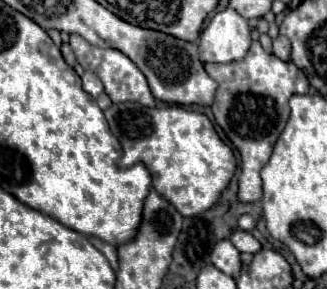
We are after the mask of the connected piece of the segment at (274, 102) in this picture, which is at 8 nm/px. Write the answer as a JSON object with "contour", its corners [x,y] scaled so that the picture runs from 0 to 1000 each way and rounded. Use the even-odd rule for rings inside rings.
{"contour":[[[786,138],[768,152],[768,173],[737,215],[633,221],[627,242],[670,291],[645,367],[657,415],[719,498],[743,554],[731,609],[731,692],[780,699],[804,671],[792,595],[817,567],[829,519],[884,415],[878,353],[896,325],[939,325],[945,277],[896,215],[865,215],[847,194],[817,187]]]}

